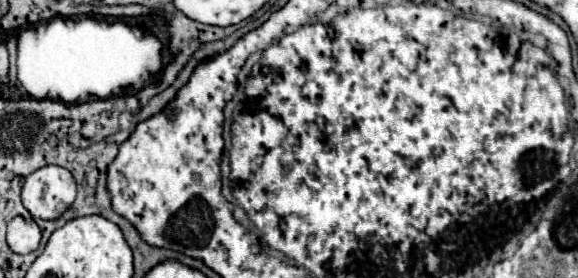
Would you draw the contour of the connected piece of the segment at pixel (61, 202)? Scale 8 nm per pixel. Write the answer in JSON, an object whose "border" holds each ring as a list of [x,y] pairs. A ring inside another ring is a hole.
{"border":[[[46,165],[26,177],[22,203],[40,219],[60,217],[76,199],[76,181],[72,173],[58,165]]]}

